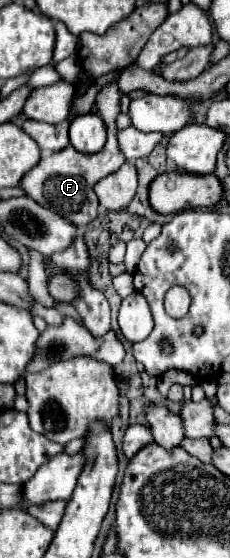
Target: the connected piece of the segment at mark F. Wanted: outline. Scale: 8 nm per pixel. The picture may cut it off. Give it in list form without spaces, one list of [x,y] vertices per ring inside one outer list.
[[[116,80],[108,82],[96,96],[98,114],[100,114],[100,118],[104,118],[104,124],[108,130],[104,148],[98,154],[82,154],[82,152],[74,150],[72,146],[68,146],[66,150],[60,150],[58,154],[42,156],[42,160],[38,162],[34,172],[30,172],[30,174],[26,174],[26,178],[22,178],[22,188],[24,188],[26,196],[34,198],[38,204],[46,206],[48,210],[62,214],[66,220],[74,222],[76,226],[86,226],[88,222],[92,222],[96,218],[98,196],[92,192],[94,190],[92,186],[100,178],[116,172],[126,162],[126,158],[118,146],[118,128],[116,128],[116,118],[120,114],[120,98],[122,98],[122,92],[120,92]]]

